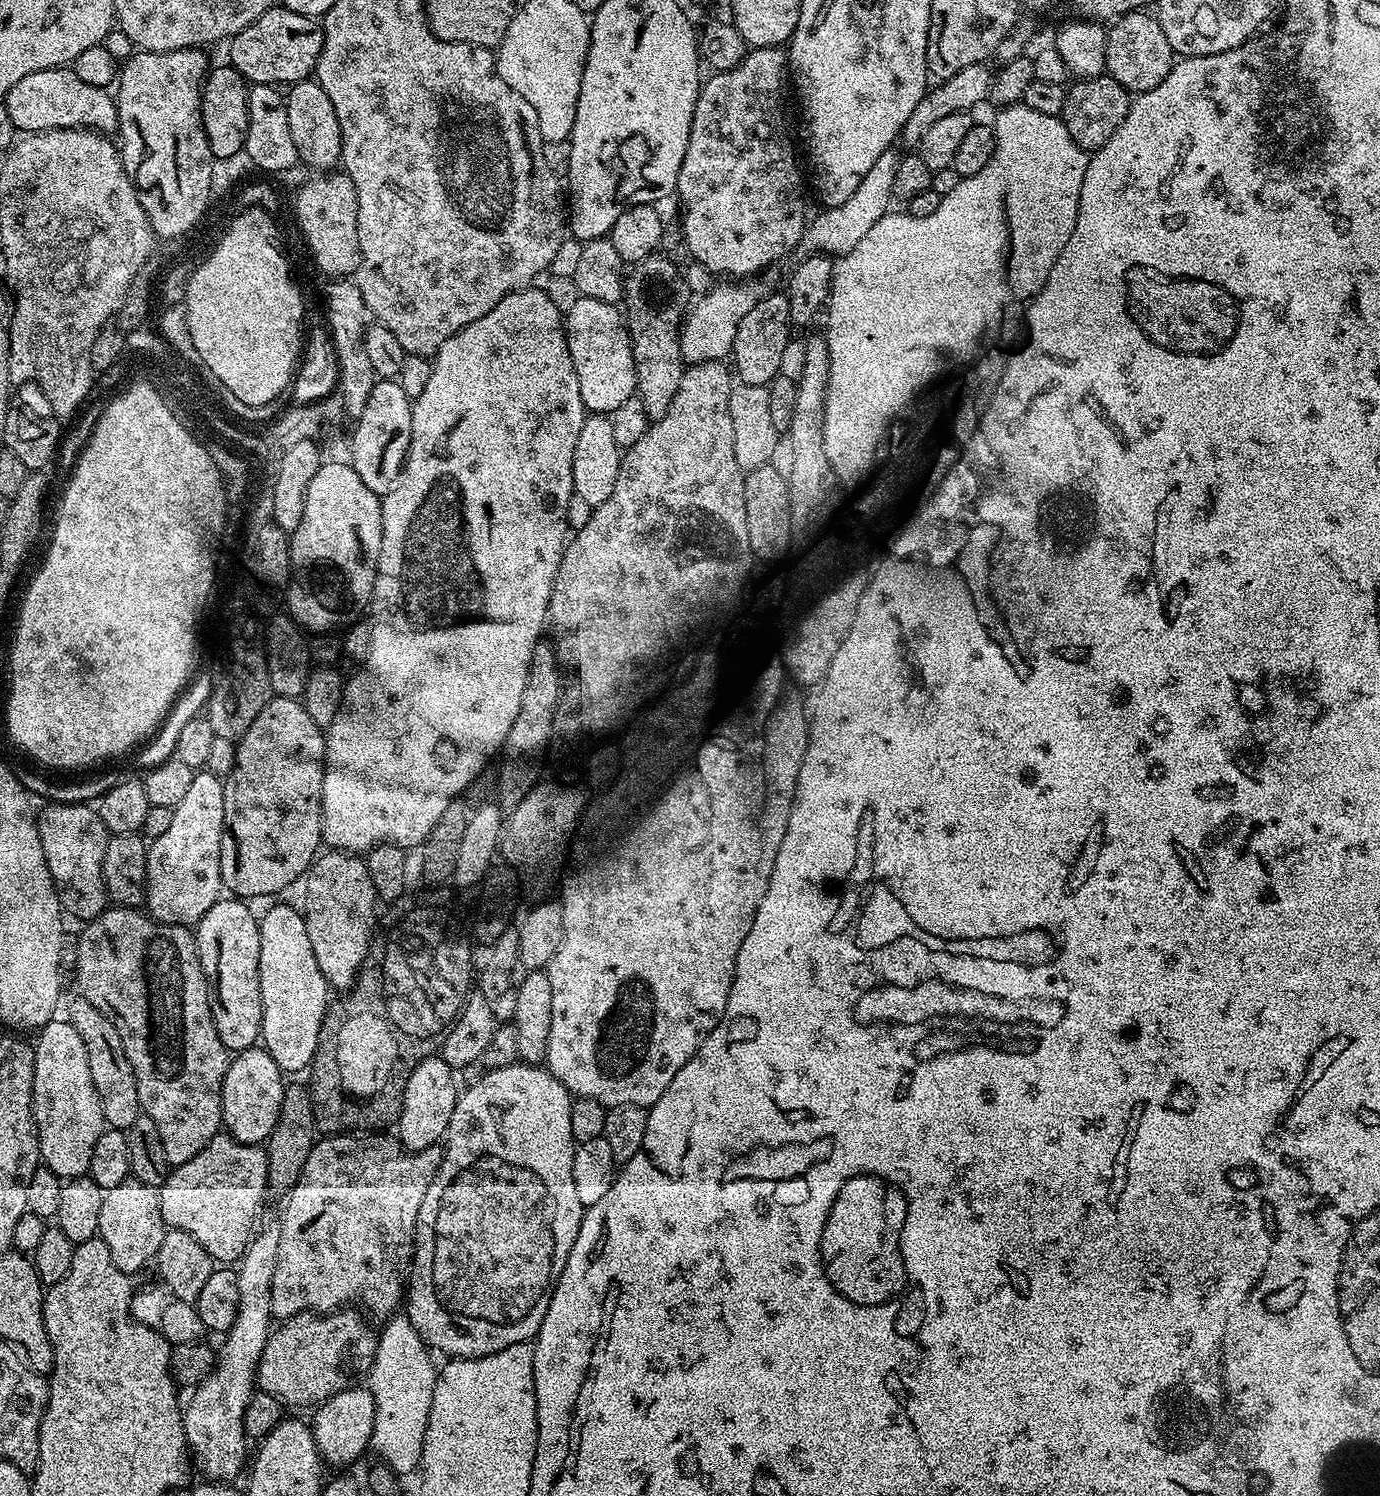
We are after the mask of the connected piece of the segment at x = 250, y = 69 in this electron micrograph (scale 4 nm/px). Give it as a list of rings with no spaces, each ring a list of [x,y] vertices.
[[[273,6],[263,12],[246,30],[231,37],[227,45],[231,67],[235,68],[249,85],[271,84],[291,86],[307,80],[315,73],[316,60],[320,57],[324,30],[319,19],[306,14],[294,14],[294,10]]]

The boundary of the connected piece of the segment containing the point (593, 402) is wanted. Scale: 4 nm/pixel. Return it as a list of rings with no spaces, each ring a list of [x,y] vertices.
[[[577,295],[575,299],[566,308],[563,322],[570,358],[578,374],[578,390],[582,390],[582,402],[589,413],[611,414],[618,410],[618,406],[622,406],[622,402],[636,395],[632,335],[617,305],[589,296]]]

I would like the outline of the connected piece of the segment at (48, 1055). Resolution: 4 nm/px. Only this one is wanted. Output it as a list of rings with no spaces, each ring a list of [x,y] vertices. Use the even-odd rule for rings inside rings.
[[[54,1018],[43,1028],[39,1029],[37,1040],[34,1040],[34,1082],[32,1083],[32,1116],[36,1119],[36,1137],[40,1139],[40,1158],[43,1167],[49,1168],[52,1173],[60,1177],[61,1181],[67,1182],[76,1179],[77,1176],[88,1176],[90,1158],[94,1154],[94,1146],[98,1138],[106,1130],[104,1115],[102,1114],[102,1102],[98,1098],[98,1090],[94,1090],[94,1078],[90,1078],[90,1062],[86,1062],[86,1045],[74,1030],[72,1023],[66,1018]]]

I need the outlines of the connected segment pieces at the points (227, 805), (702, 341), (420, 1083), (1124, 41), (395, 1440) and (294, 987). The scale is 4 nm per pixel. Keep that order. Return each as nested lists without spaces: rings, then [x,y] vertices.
[[[273,695],[266,702],[266,706],[262,706],[262,710],[258,714],[258,718],[254,718],[254,722],[250,722],[250,730],[246,730],[246,734],[236,745],[236,761],[234,762],[234,770],[224,780],[224,826],[226,835],[222,842],[222,854],[220,855],[220,878],[225,889],[228,888],[233,897],[249,898],[248,896],[272,896],[275,892],[280,892],[283,888],[288,888],[292,883],[299,881],[301,877],[307,873],[308,869],[312,867],[312,861],[316,859],[318,853],[322,848],[322,778],[324,777],[324,737],[326,735],[325,729],[318,726],[318,722],[314,722],[314,718],[310,718],[310,714],[306,714],[303,703],[299,699],[291,700],[285,696]]]
[[[748,278],[743,282],[720,282],[717,288],[710,289],[693,308],[691,305],[680,326],[680,349],[685,365],[727,361],[731,357],[734,334],[738,334],[742,318],[746,318],[746,314],[758,306],[765,294],[766,287],[760,278]]]
[[[439,1055],[428,1056],[410,1074],[404,1087],[402,1110],[398,1121],[398,1139],[409,1153],[437,1147],[447,1137],[450,1114],[458,1099],[454,1069]]]
[[[1144,10],[1127,12],[1107,29],[1106,72],[1117,80],[1129,94],[1139,94],[1154,90],[1166,74],[1170,74],[1174,63],[1174,53],[1162,26],[1155,15],[1147,16]]]
[[[406,1314],[393,1315],[385,1321],[385,1324],[386,1326],[384,1330],[382,1328],[379,1336],[377,1337],[374,1362],[372,1363],[372,1368],[366,1380],[369,1392],[375,1398],[375,1430],[372,1432],[369,1447],[373,1453],[376,1452],[379,1455],[377,1456],[379,1459],[382,1459],[385,1463],[390,1465],[393,1472],[395,1472],[397,1475],[403,1476],[403,1474],[410,1474],[413,1471],[414,1474],[420,1465],[421,1452],[424,1449],[426,1426],[429,1424],[430,1405],[433,1402],[434,1386],[436,1385],[438,1370],[436,1365],[434,1366],[434,1362],[430,1356],[432,1355],[431,1351],[418,1332],[414,1330],[413,1323],[410,1322]]]
[[[276,904],[265,916],[259,917],[259,922],[262,1047],[274,1058],[281,1073],[300,1072],[303,1068],[305,1071],[316,1053],[318,1034],[330,1007],[330,989],[322,970],[318,970],[318,958],[314,958],[310,934],[306,934],[306,922],[299,907]]]

